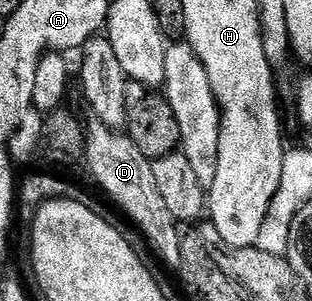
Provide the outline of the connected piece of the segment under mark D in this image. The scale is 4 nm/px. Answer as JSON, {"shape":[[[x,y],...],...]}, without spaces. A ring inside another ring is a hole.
{"shape":[[[92,120],[87,133],[85,157],[87,165],[95,176],[95,181],[143,228],[147,241],[159,252],[165,264],[178,267],[181,263],[181,243],[179,242],[180,226],[175,216],[165,207],[161,191],[157,191],[157,179],[153,179],[153,162],[151,158],[133,143],[126,132],[105,127],[105,123]]]}

